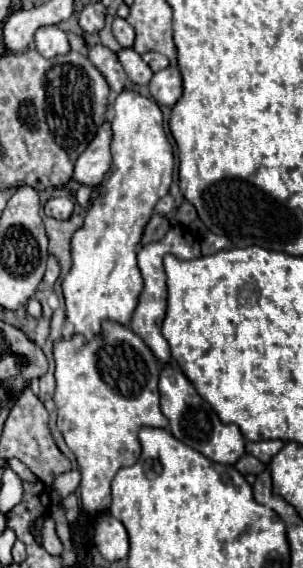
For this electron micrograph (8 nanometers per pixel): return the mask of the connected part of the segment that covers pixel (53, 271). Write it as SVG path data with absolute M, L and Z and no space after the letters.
M50 255L50 257L48 257L48 269L46 269L44 281L46 281L46 283L50 283L50 285L54 285L54 281L58 279L58 275L60 275L60 265L58 265L56 257L54 257L54 255Z

